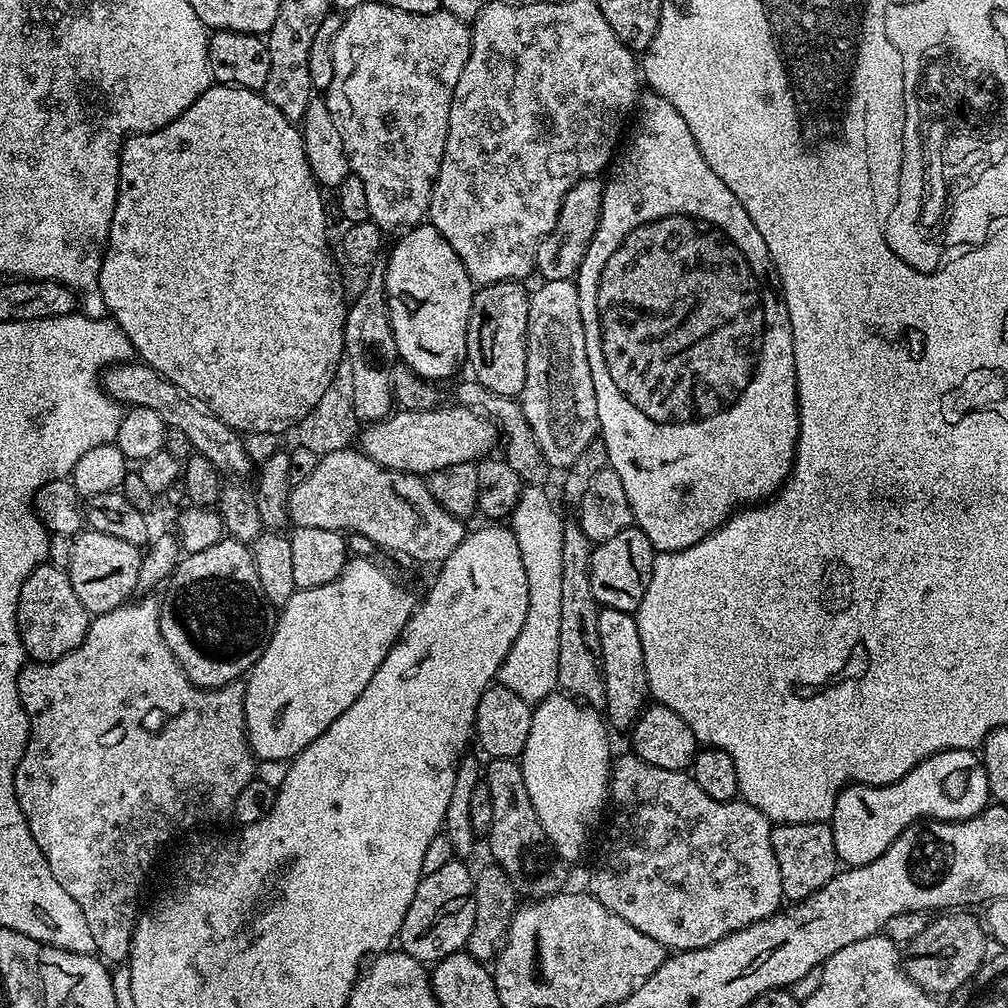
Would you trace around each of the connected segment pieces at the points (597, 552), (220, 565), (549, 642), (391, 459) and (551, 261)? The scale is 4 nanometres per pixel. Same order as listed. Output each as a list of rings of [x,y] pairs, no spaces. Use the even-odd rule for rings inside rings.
[[[635,526],[614,534],[614,538],[597,543],[590,558],[590,586],[594,590],[597,604],[635,613],[650,586],[652,563],[656,557],[650,538],[646,538],[643,530]]]
[[[221,538],[214,546],[210,546],[201,552],[193,552],[185,555],[167,581],[166,589],[168,593],[162,596],[160,606],[160,629],[164,635],[166,646],[176,655],[176,660],[184,667],[184,673],[192,679],[197,688],[225,688],[228,684],[235,684],[245,674],[251,672],[258,658],[264,653],[264,647],[268,644],[268,639],[272,637],[274,627],[274,608],[269,604],[266,594],[262,590],[262,582],[258,582],[258,570],[252,561],[252,553],[247,543],[240,543],[231,538]]]
[[[540,486],[525,487],[512,508],[510,527],[526,570],[528,609],[526,622],[522,622],[522,630],[518,638],[514,638],[498,673],[499,683],[533,706],[553,695],[557,687],[558,618],[562,602],[562,570],[554,554],[562,550],[565,521],[560,520],[551,498],[544,491]]]
[[[437,406],[432,411],[393,411],[385,420],[369,423],[365,427],[368,429],[359,433],[359,447],[382,467],[392,472],[411,472],[421,478],[456,463],[479,462],[495,444],[497,447],[498,429],[489,417],[463,406],[444,407]]]
[[[587,176],[568,191],[558,216],[554,230],[538,246],[536,272],[541,281],[572,280],[580,271],[588,253],[590,242],[600,225],[605,181],[595,176]]]

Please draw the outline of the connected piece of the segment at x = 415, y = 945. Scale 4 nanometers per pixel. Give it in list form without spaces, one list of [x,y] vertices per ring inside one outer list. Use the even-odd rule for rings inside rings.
[[[454,858],[442,866],[442,870],[434,870],[429,876],[421,875],[420,885],[414,890],[414,898],[406,910],[406,918],[402,918],[398,937],[399,947],[406,955],[421,962],[437,962],[467,945],[470,930],[474,930],[476,878],[473,869],[464,864],[467,863]]]

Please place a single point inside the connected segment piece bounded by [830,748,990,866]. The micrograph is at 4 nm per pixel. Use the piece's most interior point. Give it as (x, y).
(950, 785)

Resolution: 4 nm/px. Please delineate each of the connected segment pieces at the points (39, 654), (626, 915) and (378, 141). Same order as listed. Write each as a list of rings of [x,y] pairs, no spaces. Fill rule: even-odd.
[[[47,562],[39,564],[20,587],[16,625],[24,651],[33,661],[57,660],[73,652],[84,641],[89,623],[90,613],[78,602],[78,594],[74,594],[65,569]]]
[[[638,755],[615,757],[610,777],[610,808],[616,813],[612,816],[612,825],[608,828],[608,841],[604,844],[604,861],[596,868],[592,876],[592,888],[590,895],[606,906],[608,912],[618,914],[634,930],[654,938],[654,942],[664,945],[668,950],[691,950],[693,948],[705,948],[714,942],[718,942],[724,936],[738,931],[739,928],[750,926],[759,920],[767,920],[776,915],[782,904],[782,882],[778,874],[778,862],[772,849],[773,825],[768,817],[763,816],[754,806],[750,806],[743,799],[715,800],[694,782],[687,771],[675,772],[674,770],[662,770],[662,766],[650,766]]]
[[[366,2],[344,16],[344,25],[338,30],[338,34],[332,43],[332,49],[334,50],[334,78],[326,90],[326,99],[330,114],[338,126],[338,134],[342,134],[342,146],[348,155],[349,169],[358,178],[362,178],[362,186],[366,186],[366,202],[370,202],[368,214],[372,223],[382,230],[389,230],[388,228],[407,230],[421,223],[427,217],[428,207],[434,198],[432,187],[436,184],[436,175],[440,173],[442,158],[444,157],[444,147],[450,126],[450,106],[454,98],[454,86],[458,86],[458,78],[472,53],[471,27],[461,17],[447,10],[419,16],[409,12],[399,12],[398,9],[391,8],[387,2],[380,2],[380,4]]]

